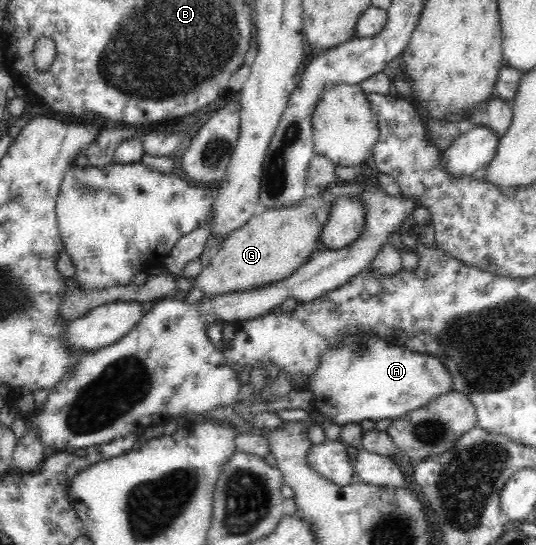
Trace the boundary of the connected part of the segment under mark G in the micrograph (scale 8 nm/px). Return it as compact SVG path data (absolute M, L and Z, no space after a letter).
M304 196L304 199L299 203L300 206L262 209L252 215L243 227L237 228L220 242L216 254L197 276L195 286L205 296L220 296L260 288L261 285L284 280L292 272L296 272L296 268L300 268L319 250L318 238L331 212L330 202L322 200L320 196Z

